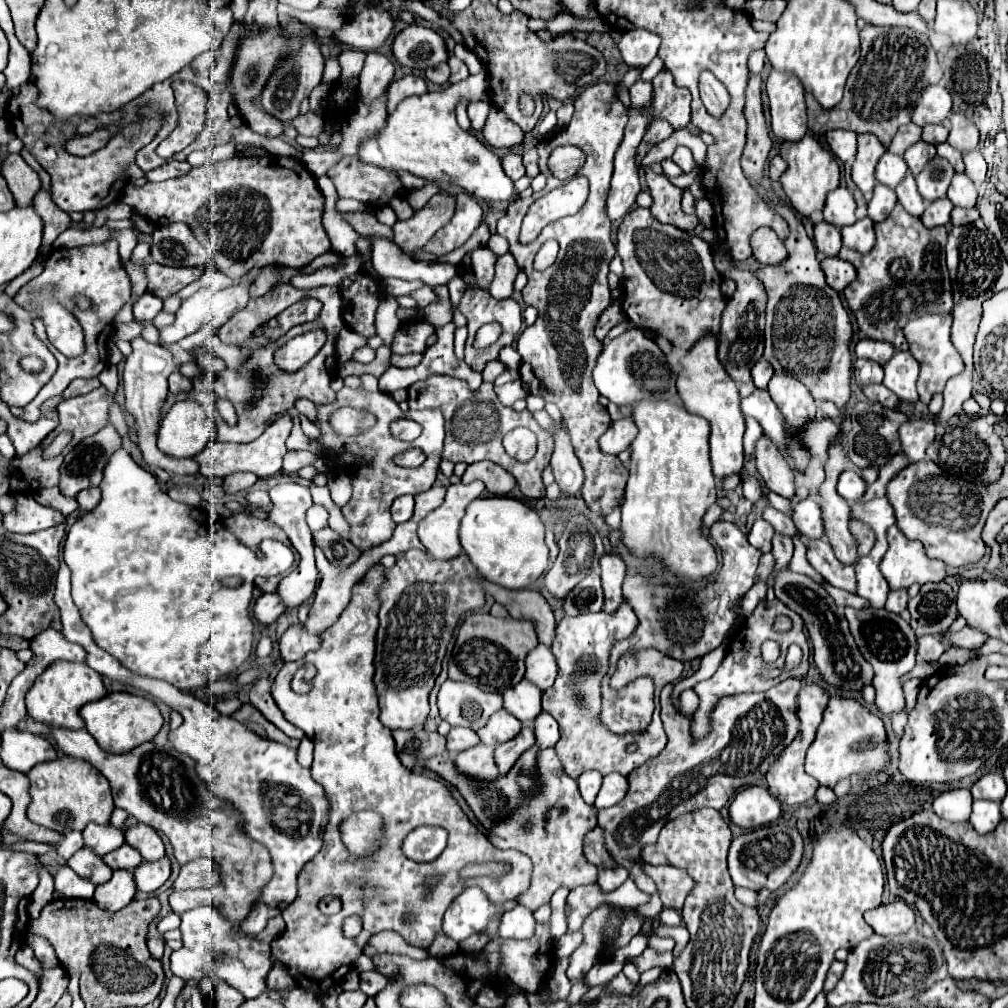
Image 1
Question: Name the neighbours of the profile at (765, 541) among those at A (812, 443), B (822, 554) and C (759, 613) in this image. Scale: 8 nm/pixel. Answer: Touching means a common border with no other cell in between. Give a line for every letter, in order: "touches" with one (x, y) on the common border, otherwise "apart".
A: apart
B: apart
C: apart

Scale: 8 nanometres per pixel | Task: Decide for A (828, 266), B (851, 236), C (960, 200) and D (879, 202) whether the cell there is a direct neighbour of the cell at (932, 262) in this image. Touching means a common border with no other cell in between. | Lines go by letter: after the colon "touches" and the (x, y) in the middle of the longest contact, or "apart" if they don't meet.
A: touches (853, 267)
B: touches (871, 248)
C: apart
D: touches (888, 215)

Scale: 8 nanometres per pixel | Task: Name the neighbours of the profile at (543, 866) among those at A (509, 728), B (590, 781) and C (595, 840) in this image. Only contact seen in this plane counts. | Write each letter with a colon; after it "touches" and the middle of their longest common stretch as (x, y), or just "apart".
A: apart
B: touches (581, 796)
C: touches (583, 852)

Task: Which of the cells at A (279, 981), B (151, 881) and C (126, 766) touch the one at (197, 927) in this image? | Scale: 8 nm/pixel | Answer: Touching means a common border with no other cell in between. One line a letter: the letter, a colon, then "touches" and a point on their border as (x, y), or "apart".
A: touches (267, 974)
B: apart
C: touches (223, 916)

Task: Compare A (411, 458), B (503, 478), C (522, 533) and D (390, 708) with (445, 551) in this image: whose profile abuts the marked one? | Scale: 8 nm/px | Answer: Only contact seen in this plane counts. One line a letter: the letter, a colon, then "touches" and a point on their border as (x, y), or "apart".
A: apart
B: touches (473, 480)
C: touches (460, 523)
D: touches (442, 560)

